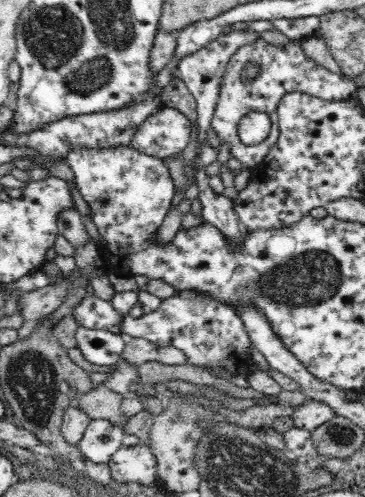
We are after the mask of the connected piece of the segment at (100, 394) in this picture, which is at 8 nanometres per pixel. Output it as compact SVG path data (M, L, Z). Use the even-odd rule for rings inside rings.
M105 383L96 384L94 391L75 400L80 410L88 412L91 420L116 420L120 416L121 396L112 392Z

